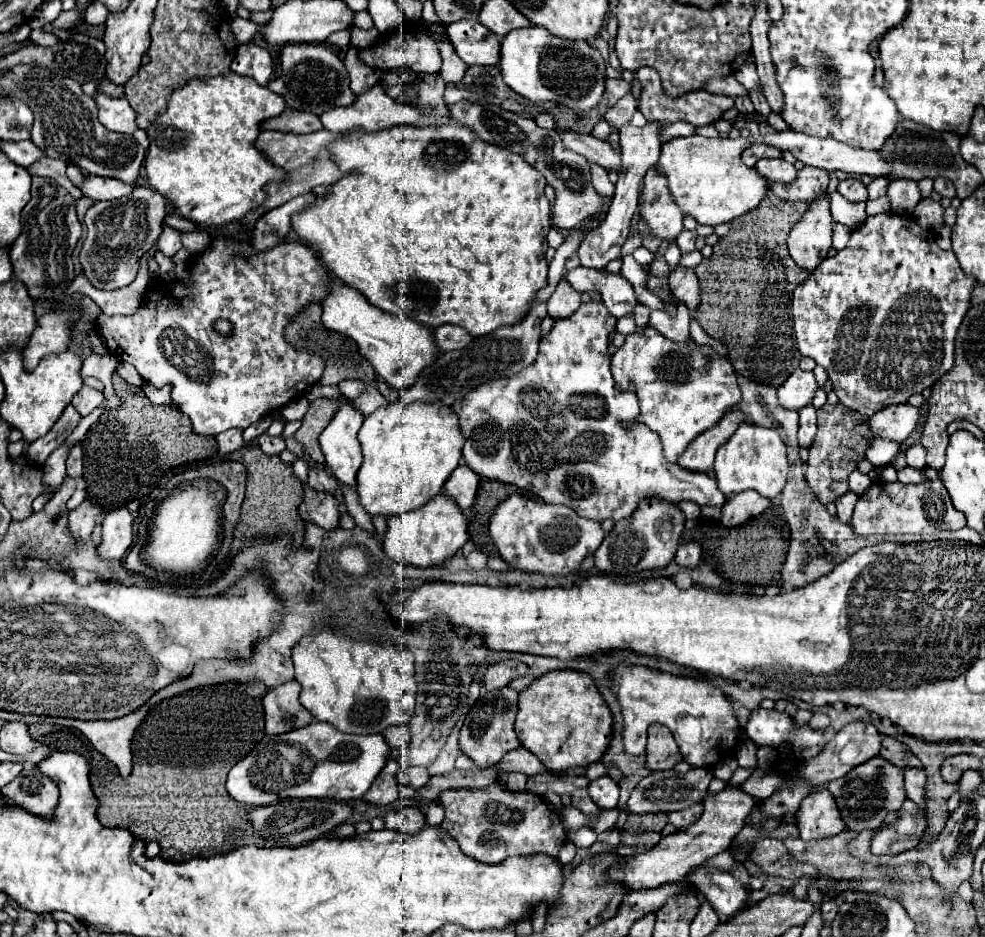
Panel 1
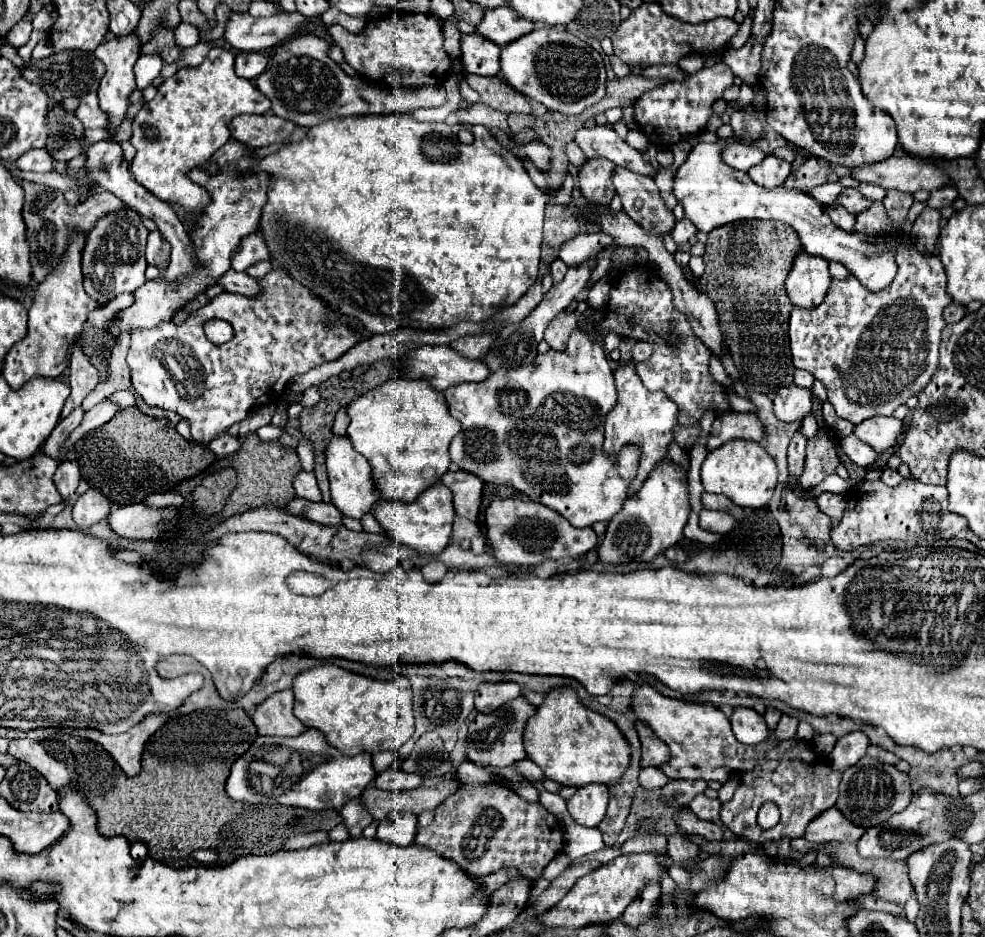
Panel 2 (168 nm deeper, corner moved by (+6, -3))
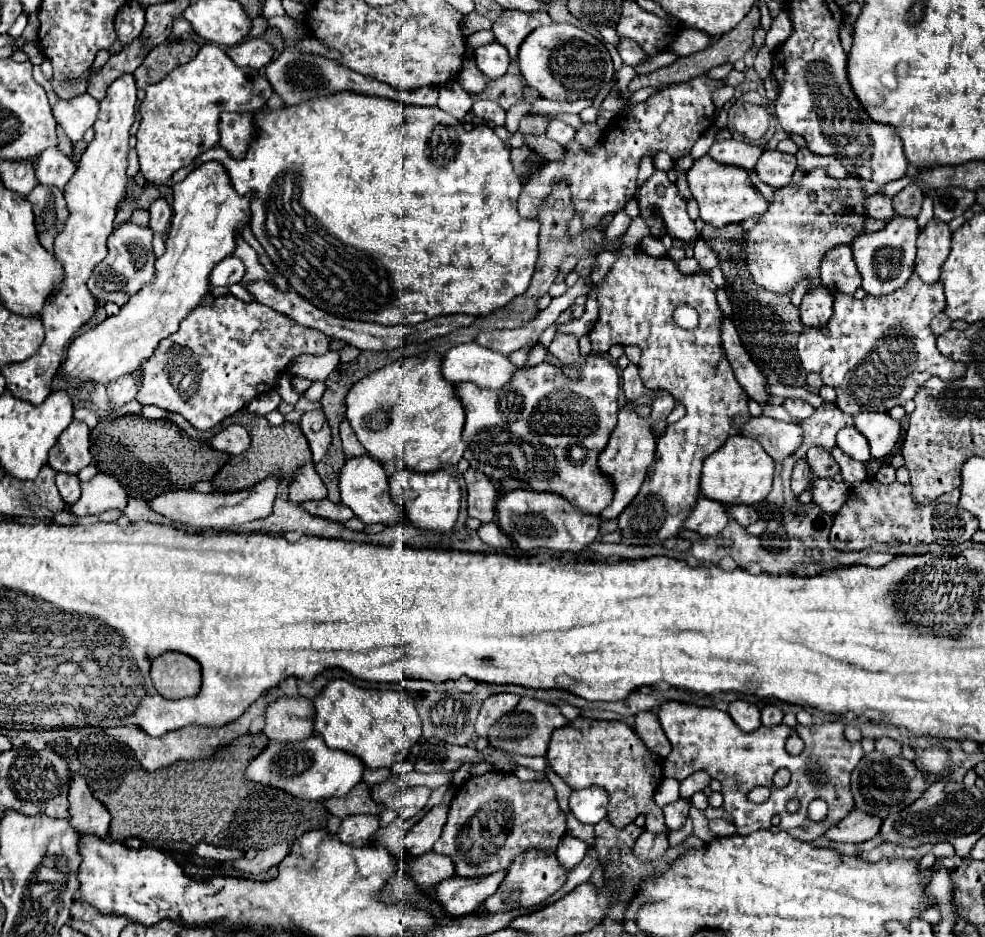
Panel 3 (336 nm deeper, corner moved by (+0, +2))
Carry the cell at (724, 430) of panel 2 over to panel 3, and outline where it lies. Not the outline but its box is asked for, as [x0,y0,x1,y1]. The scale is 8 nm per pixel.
[741,416,803,462]

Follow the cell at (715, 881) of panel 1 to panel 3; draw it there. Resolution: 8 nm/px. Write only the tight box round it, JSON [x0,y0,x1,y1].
[663,798,689,830]

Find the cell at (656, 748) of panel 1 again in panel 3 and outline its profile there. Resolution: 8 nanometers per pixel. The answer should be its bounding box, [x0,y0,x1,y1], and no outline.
[635,710,671,758]

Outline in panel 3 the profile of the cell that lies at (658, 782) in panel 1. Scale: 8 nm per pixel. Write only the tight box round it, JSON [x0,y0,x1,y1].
[681,772,709,798]

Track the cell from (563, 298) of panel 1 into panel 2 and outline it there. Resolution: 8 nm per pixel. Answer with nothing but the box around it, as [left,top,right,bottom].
[545,313,577,351]

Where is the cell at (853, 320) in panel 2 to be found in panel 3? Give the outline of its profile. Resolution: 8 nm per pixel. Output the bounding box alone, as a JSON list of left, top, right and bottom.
[797,272,965,416]

